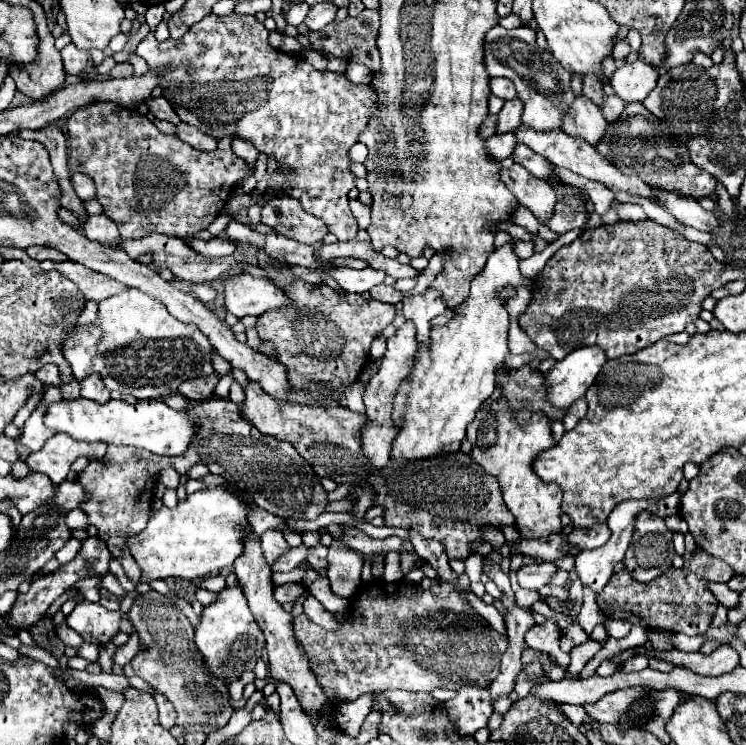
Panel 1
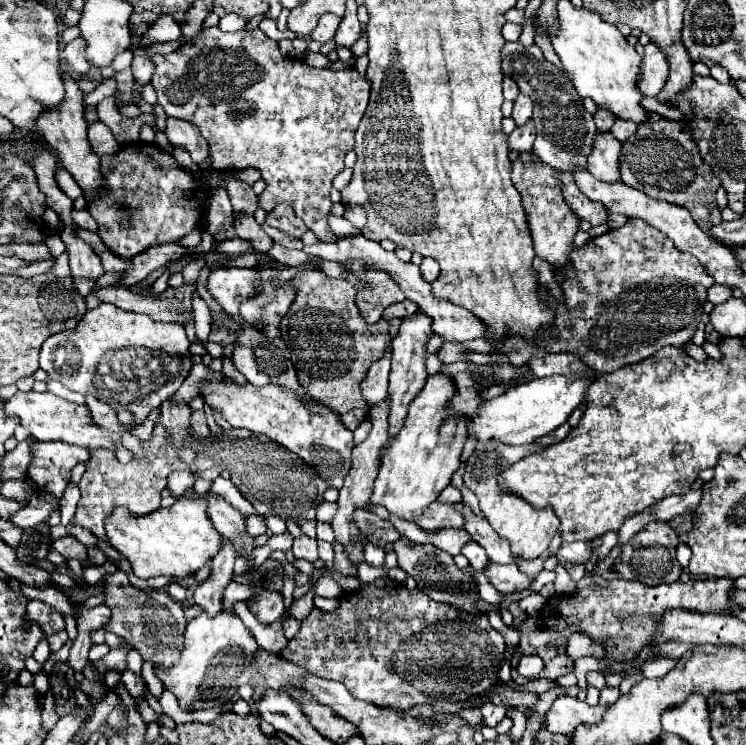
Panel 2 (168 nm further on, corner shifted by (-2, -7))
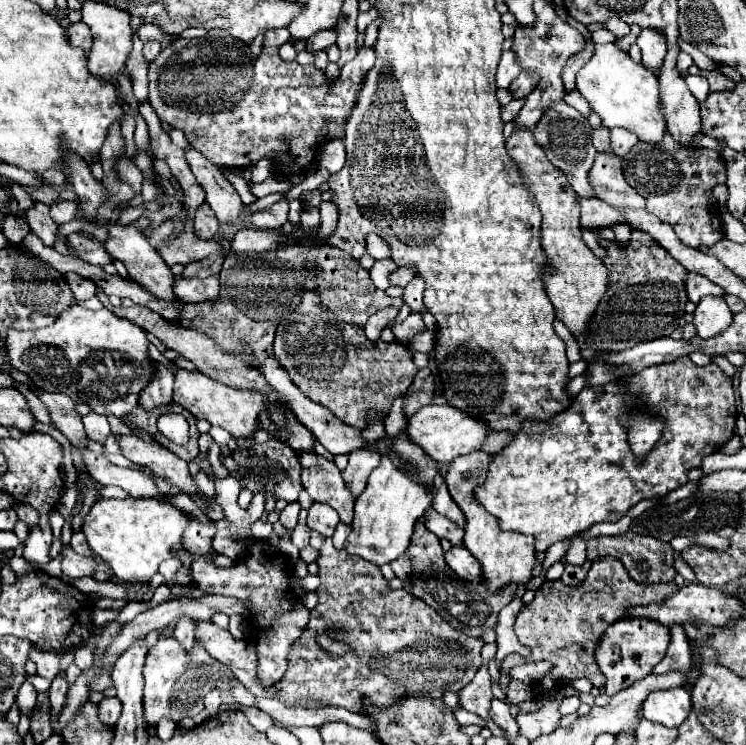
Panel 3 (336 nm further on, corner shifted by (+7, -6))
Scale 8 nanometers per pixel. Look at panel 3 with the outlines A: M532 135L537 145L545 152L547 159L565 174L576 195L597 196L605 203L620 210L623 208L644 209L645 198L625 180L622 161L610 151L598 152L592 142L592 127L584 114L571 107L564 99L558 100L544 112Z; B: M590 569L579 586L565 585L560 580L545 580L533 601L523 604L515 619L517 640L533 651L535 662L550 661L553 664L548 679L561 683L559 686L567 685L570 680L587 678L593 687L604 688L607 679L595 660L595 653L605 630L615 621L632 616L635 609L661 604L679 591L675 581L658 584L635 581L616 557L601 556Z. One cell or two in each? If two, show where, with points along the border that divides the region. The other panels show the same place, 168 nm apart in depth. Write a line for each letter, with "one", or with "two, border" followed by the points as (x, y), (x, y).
A: two, border (597, 151), (587, 174), (588, 183), (595, 195)
B: one

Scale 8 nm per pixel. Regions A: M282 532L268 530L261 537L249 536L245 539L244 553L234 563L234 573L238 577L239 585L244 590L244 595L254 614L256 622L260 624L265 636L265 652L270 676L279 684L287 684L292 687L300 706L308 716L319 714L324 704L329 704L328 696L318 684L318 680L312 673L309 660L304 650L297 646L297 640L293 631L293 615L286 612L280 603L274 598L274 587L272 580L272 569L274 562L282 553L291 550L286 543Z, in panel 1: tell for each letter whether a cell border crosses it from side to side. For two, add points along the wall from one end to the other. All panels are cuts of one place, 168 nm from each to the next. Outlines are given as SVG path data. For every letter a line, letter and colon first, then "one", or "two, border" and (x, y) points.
A: two, border (259, 538), (261, 552), (269, 566)

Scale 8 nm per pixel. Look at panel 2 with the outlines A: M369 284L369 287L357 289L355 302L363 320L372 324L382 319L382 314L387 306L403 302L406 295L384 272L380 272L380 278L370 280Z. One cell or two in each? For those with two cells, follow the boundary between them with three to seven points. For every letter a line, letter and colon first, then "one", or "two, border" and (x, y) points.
A: one

